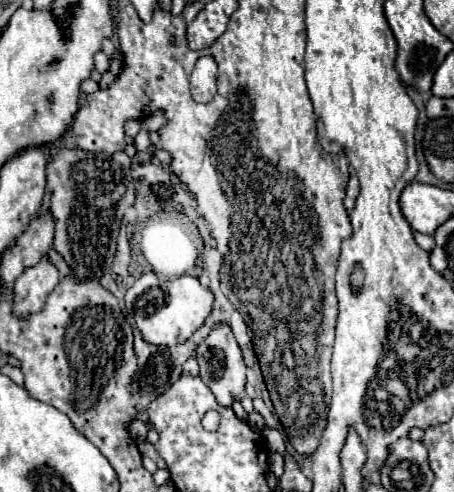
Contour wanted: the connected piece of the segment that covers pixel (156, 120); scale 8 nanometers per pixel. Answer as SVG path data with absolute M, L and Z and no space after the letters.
M155 112L153 116L145 118L141 126L143 126L145 130L149 130L149 132L155 132L155 130L159 130L163 124L165 124L165 116L163 116L163 112Z

